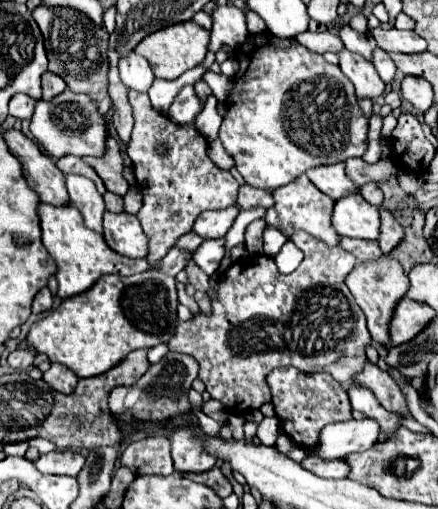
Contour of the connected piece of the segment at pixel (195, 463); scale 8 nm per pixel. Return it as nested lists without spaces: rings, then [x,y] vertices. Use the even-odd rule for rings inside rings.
[[[185,432],[171,436],[171,456],[175,470],[179,472],[207,472],[217,464],[217,458],[209,456],[201,444],[197,444],[191,436],[185,436]]]

